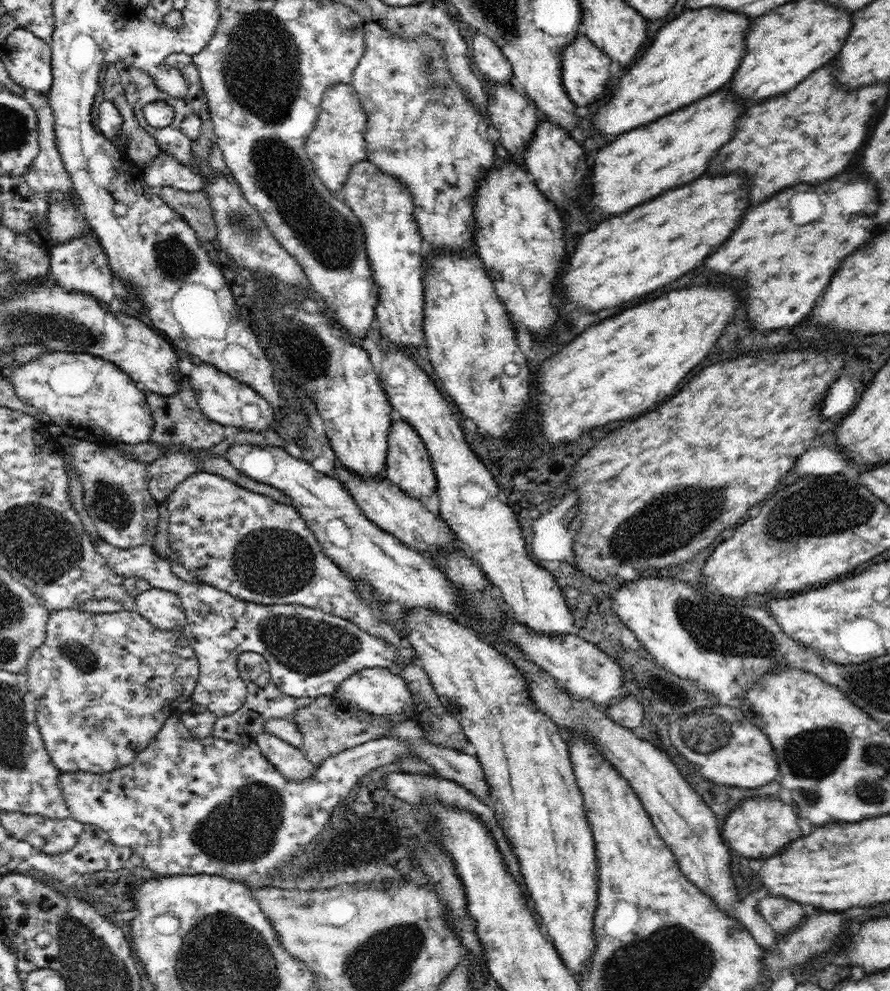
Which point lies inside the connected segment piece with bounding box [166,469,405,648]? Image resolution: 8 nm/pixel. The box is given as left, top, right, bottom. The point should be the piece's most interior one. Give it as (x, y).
(258, 549)

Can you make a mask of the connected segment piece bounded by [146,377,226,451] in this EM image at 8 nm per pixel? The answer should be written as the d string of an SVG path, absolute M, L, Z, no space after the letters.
M188 377L182 380L180 390L176 394L164 396L147 392L146 398L154 419L154 430L150 435L150 441L162 445L162 447L169 446L171 451L178 451L180 448L208 451L224 440L226 427L204 415L204 411L198 406L195 390L193 390Z

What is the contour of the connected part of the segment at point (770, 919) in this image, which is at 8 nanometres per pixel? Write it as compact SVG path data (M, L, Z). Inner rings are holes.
M782 896L762 898L757 904L757 909L778 936L791 934L806 916L798 902L786 900Z

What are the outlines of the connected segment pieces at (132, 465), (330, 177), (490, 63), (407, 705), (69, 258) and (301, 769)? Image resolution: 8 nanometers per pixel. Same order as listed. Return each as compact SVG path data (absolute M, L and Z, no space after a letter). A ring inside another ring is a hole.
M71 440L64 456L73 458L72 467L82 481L84 504L96 525L99 538L118 548L151 546L156 538L159 502L151 495L147 479L147 464L138 463L116 448L104 448L84 440Z
M351 82L332 84L326 88L321 100L319 118L306 140L305 149L313 162L315 174L334 194L340 192L353 164L367 160L364 140L366 122L366 112Z
M482 32L475 34L470 54L488 84L510 83L513 75L510 61L488 35Z
M374 667L365 668L348 676L334 694L340 697L348 705L354 703L369 714L396 714L403 712L408 718L417 718L418 705L412 699L412 692L406 685L402 675L392 673L388 668Z
M95 233L91 235L72 238L67 243L57 244L50 252L51 272L49 278L58 283L66 291L78 291L86 295L92 295L100 302L108 304L112 315L120 314L126 310L123 303L117 302L116 288L114 288L114 274L109 265L109 258L104 247L100 244Z
M264 730L255 738L255 742L260 747L260 752L264 753L266 759L288 781L309 780L314 776L317 766L312 764L304 756L304 752L293 744L280 740L278 736Z

